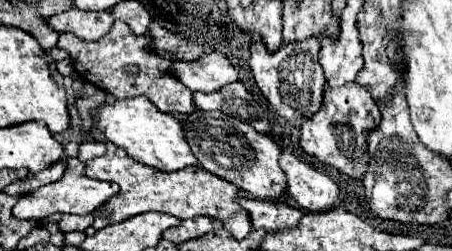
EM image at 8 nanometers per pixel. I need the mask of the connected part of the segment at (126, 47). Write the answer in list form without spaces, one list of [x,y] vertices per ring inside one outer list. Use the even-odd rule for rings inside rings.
[[[116,20],[112,30],[102,40],[86,42],[86,40],[78,40],[78,36],[60,36],[58,48],[64,48],[70,52],[74,70],[84,80],[96,84],[102,90],[112,92],[118,100],[144,94],[162,112],[190,114],[196,110],[192,92],[180,80],[174,80],[174,76],[170,76],[170,72],[166,72],[166,68],[170,68],[170,64],[176,64],[176,60],[158,56],[158,52],[152,50],[150,36],[136,36],[134,32],[130,32],[130,28],[126,28],[126,24],[122,20]],[[128,64],[136,64],[140,72],[136,76],[132,76],[130,72],[126,72]]]

